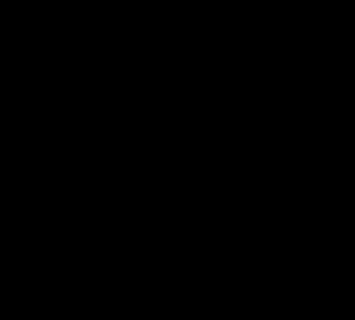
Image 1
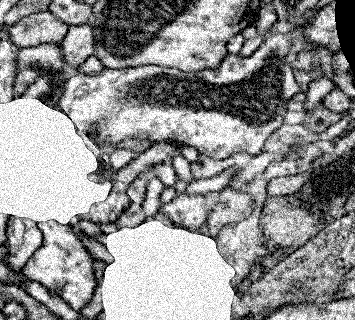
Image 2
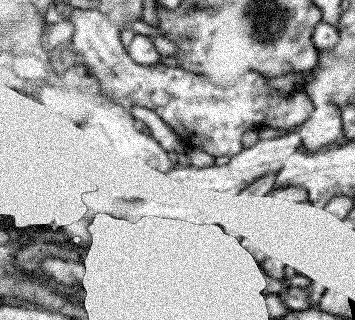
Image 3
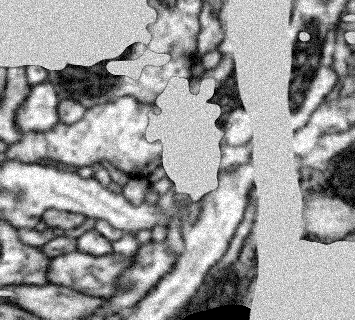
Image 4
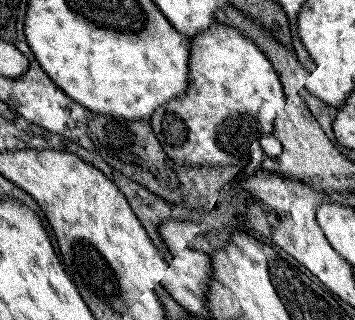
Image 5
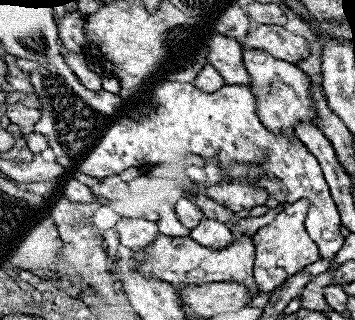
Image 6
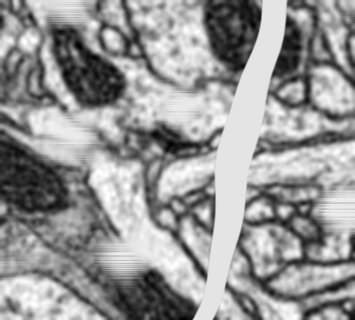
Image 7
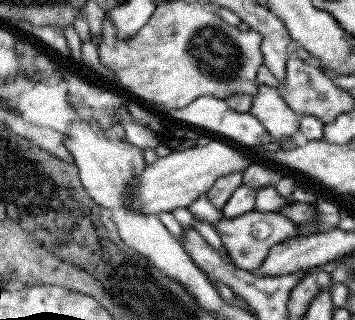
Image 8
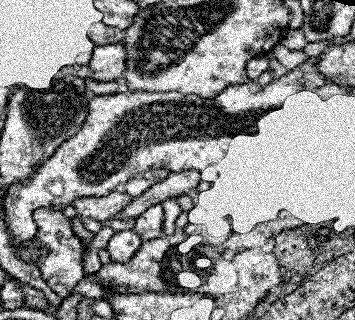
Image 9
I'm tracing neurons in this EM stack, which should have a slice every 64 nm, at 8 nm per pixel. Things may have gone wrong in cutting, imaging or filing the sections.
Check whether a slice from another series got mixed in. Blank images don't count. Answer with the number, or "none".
5

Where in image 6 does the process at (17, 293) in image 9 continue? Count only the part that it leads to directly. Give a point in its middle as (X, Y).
(336, 298)

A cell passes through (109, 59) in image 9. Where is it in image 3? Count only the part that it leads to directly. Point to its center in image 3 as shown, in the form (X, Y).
(317, 127)

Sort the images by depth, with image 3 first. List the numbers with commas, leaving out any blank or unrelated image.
3, 8, 7, 4, 6, 2, 9

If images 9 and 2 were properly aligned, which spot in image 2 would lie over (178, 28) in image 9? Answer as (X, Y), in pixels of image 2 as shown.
(152, 4)

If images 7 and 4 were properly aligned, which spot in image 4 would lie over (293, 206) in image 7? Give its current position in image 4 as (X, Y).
(62, 231)

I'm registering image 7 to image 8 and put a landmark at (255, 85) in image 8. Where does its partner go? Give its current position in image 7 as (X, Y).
(311, 68)

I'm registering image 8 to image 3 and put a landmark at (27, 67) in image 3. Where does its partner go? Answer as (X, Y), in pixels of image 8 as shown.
(1, 61)

